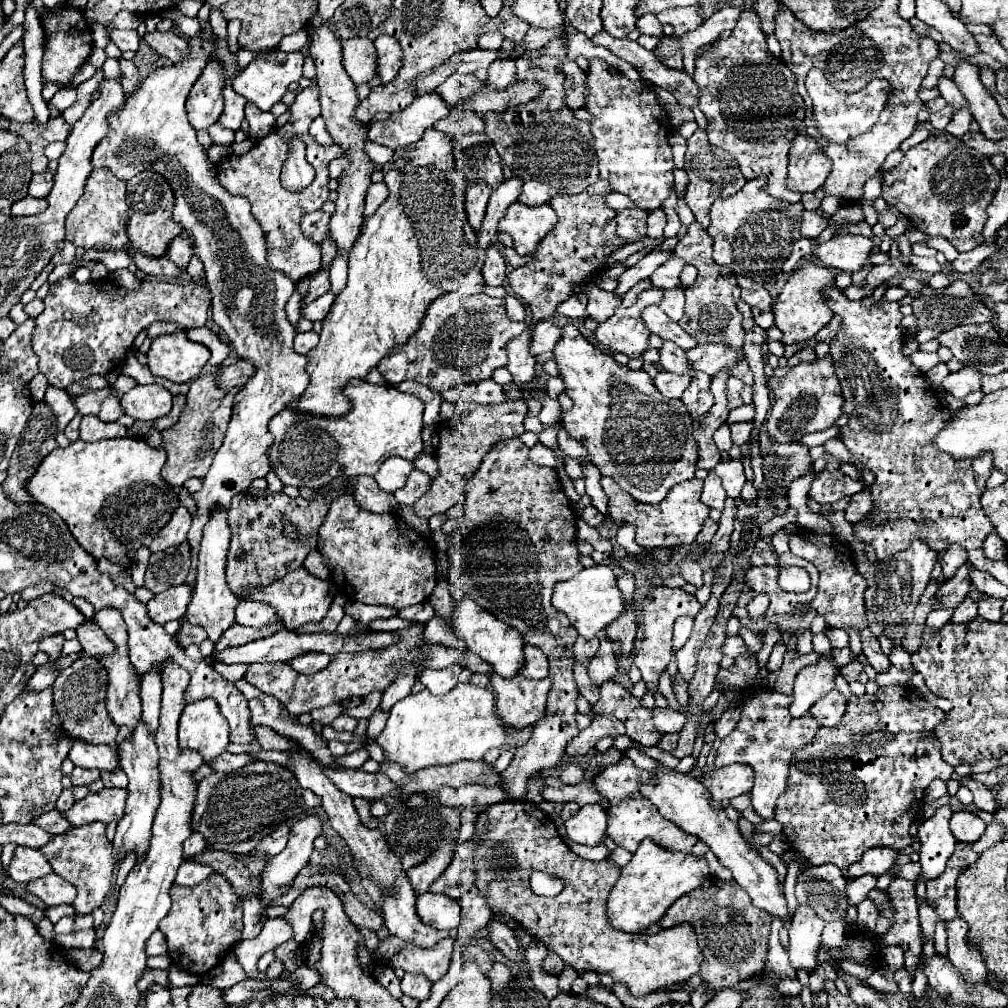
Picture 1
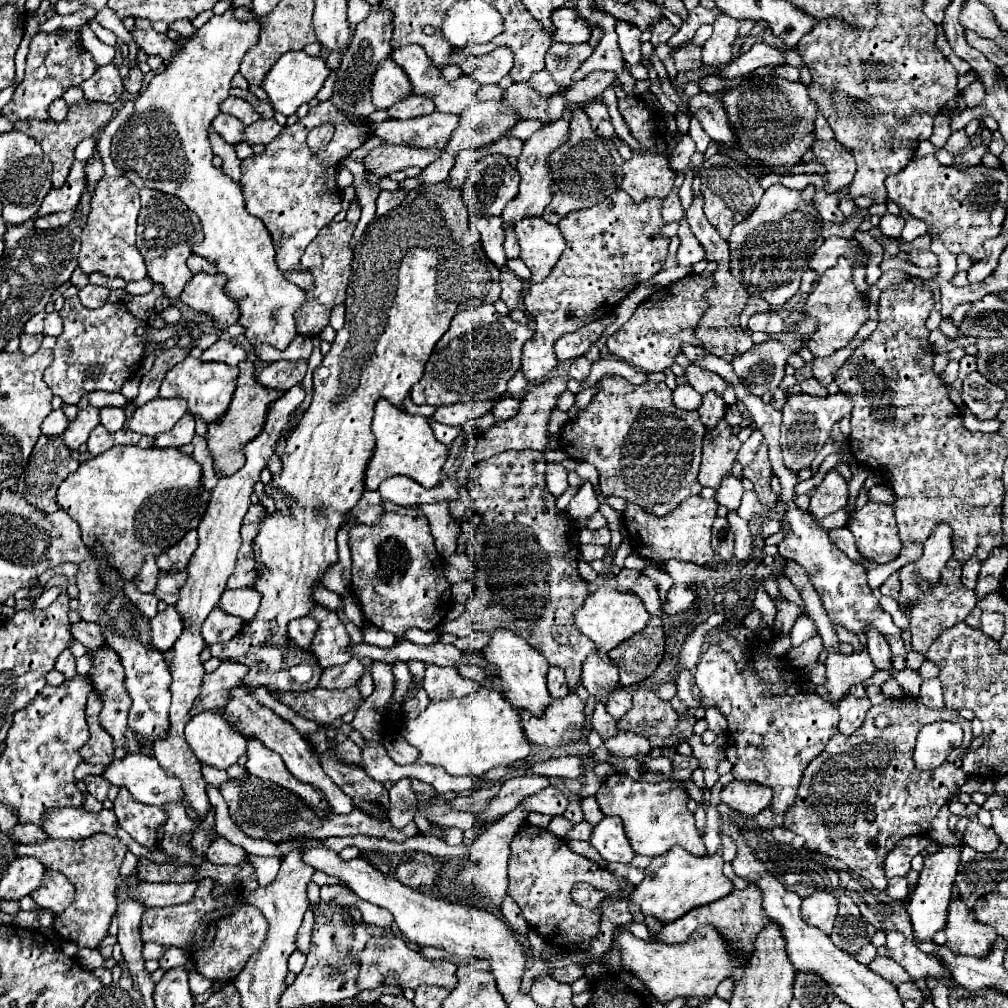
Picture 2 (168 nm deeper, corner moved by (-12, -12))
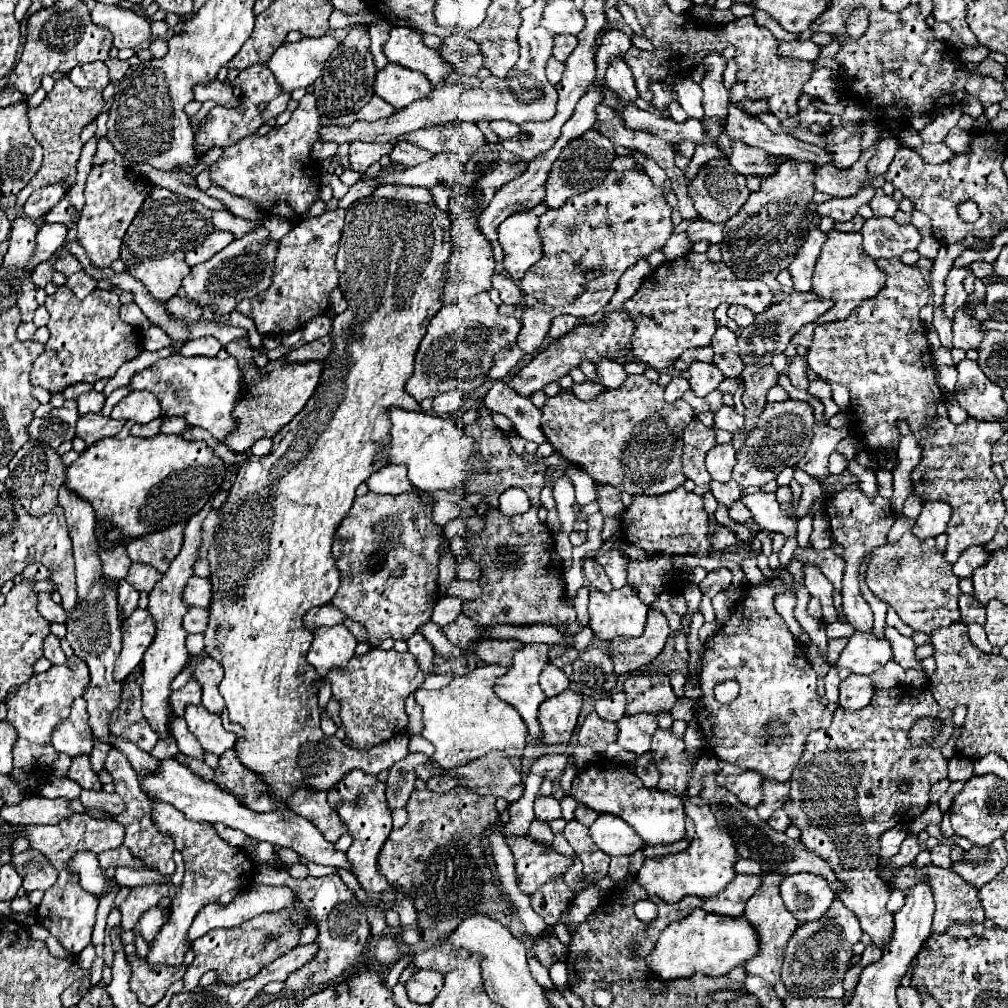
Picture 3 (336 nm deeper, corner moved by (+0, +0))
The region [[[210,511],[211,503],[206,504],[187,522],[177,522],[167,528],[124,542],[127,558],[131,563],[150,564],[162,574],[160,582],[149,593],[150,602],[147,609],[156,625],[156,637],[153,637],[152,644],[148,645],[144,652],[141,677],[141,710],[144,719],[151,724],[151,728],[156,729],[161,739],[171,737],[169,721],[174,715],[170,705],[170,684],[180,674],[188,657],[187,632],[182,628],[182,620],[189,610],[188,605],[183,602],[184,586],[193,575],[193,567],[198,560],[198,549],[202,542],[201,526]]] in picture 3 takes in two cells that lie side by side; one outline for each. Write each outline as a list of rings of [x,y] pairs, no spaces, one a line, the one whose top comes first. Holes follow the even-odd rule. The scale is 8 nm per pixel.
[[[211,503],[206,504],[200,512],[194,514],[186,522],[182,549],[170,567],[161,576],[160,582],[156,584],[149,595],[148,612],[156,625],[156,637],[153,637],[152,644],[148,645],[143,656],[143,677],[141,677],[141,710],[144,719],[156,729],[161,739],[171,737],[169,733],[169,721],[173,717],[170,705],[170,690],[172,681],[180,674],[186,665],[188,651],[186,647],[187,632],[183,631],[182,620],[188,612],[189,607],[183,602],[183,591],[187,580],[193,575],[195,561],[198,560],[198,549],[201,546],[201,526],[206,516],[211,511]]]
[[[177,522],[151,534],[124,542],[131,563],[150,564],[160,574],[166,573],[182,549],[186,522]]]

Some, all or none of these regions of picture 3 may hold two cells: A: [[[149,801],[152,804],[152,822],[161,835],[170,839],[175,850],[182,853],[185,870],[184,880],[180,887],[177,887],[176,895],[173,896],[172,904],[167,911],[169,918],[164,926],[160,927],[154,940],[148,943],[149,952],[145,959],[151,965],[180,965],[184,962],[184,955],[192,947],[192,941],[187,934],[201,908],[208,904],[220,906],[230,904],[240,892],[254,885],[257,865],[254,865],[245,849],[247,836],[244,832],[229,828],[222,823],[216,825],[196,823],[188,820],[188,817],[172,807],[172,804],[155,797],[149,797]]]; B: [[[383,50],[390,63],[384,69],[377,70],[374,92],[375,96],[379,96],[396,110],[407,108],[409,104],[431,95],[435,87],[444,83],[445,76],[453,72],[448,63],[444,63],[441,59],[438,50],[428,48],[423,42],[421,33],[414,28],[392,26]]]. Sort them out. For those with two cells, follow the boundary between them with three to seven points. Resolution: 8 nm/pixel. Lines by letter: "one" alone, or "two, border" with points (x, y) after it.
A: two, border (214, 825), (215, 831), (228, 843), (237, 847), (244, 847)
B: two, border (390, 63), (393, 62), (403, 67), (420, 71), (435, 86)

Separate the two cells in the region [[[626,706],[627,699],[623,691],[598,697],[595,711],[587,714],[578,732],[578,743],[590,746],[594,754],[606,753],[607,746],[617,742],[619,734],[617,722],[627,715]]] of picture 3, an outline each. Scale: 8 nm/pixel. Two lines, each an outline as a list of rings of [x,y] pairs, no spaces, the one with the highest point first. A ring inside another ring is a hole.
[[[623,691],[613,692],[608,696],[596,699],[595,714],[609,722],[617,723],[620,718],[627,715],[627,699]]]
[[[595,711],[587,714],[580,732],[578,743],[582,746],[590,746],[594,754],[602,755],[607,751],[607,746],[617,742],[619,731],[617,723],[599,718]]]

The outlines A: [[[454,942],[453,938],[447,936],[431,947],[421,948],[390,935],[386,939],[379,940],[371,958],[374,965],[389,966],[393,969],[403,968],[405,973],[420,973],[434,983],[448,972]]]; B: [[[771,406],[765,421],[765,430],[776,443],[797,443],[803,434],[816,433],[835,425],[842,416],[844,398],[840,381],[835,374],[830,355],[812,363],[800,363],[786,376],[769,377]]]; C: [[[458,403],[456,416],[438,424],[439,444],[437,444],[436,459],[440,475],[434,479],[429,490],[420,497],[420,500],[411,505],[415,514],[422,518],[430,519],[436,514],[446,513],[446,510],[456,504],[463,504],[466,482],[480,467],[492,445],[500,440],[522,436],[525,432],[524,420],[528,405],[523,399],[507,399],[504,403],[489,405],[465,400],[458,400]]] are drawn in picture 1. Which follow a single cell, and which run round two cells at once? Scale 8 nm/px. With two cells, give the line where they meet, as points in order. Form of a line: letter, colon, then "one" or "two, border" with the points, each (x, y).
A: one
B: one
C: one

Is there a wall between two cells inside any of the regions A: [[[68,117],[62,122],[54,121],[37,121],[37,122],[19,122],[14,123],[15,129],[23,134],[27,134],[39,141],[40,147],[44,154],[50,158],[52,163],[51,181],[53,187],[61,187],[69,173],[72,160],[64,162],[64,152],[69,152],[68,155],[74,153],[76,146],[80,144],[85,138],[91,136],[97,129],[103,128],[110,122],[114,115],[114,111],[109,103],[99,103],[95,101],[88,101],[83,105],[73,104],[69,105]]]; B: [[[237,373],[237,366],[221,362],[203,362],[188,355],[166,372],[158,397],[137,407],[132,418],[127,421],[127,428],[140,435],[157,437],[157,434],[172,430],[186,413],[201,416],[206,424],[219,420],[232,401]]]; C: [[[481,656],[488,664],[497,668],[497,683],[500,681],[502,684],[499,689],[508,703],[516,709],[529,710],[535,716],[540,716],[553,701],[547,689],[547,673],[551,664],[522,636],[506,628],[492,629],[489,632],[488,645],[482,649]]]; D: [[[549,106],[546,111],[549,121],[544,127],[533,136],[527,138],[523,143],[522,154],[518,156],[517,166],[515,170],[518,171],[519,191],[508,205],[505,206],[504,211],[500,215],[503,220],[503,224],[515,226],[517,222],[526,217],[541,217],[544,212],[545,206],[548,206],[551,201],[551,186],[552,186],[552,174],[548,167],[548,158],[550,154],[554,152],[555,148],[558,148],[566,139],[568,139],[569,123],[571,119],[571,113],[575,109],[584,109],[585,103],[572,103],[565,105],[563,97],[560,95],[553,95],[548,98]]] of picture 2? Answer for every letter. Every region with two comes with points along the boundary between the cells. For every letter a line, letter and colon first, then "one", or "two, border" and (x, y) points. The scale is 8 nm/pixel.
A: one
B: two, border (158, 397), (177, 396), (182, 398), (186, 402), (187, 412)
C: one
D: two, border (566, 105), (558, 119), (546, 124)

